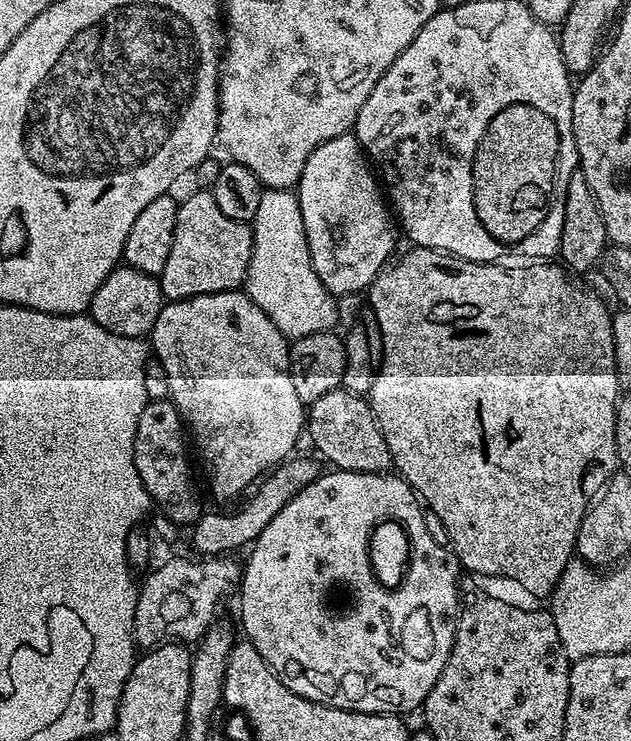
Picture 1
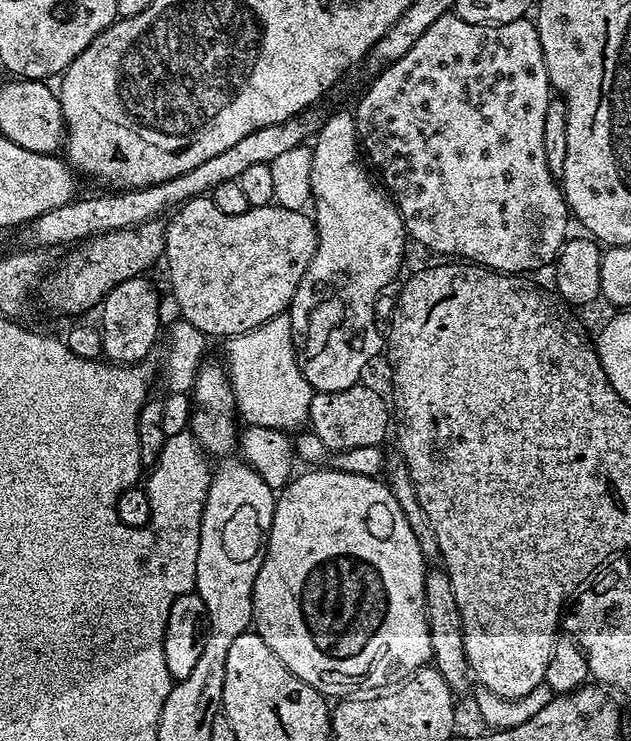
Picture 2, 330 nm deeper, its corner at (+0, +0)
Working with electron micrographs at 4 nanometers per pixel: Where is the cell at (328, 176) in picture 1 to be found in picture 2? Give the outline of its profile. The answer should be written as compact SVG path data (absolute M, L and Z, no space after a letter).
M351 111L329 115L314 137L310 186L312 204L316 208L316 249L310 266L306 266L306 274L302 274L298 282L290 315L298 366L306 382L318 392L346 390L361 383L364 367L379 354L380 348L382 352L382 332L380 336L376 329L376 299L399 274L400 263L404 260L404 219L391 195L368 177L369 169L362 159L361 148L360 137L356 135L356 117Z

